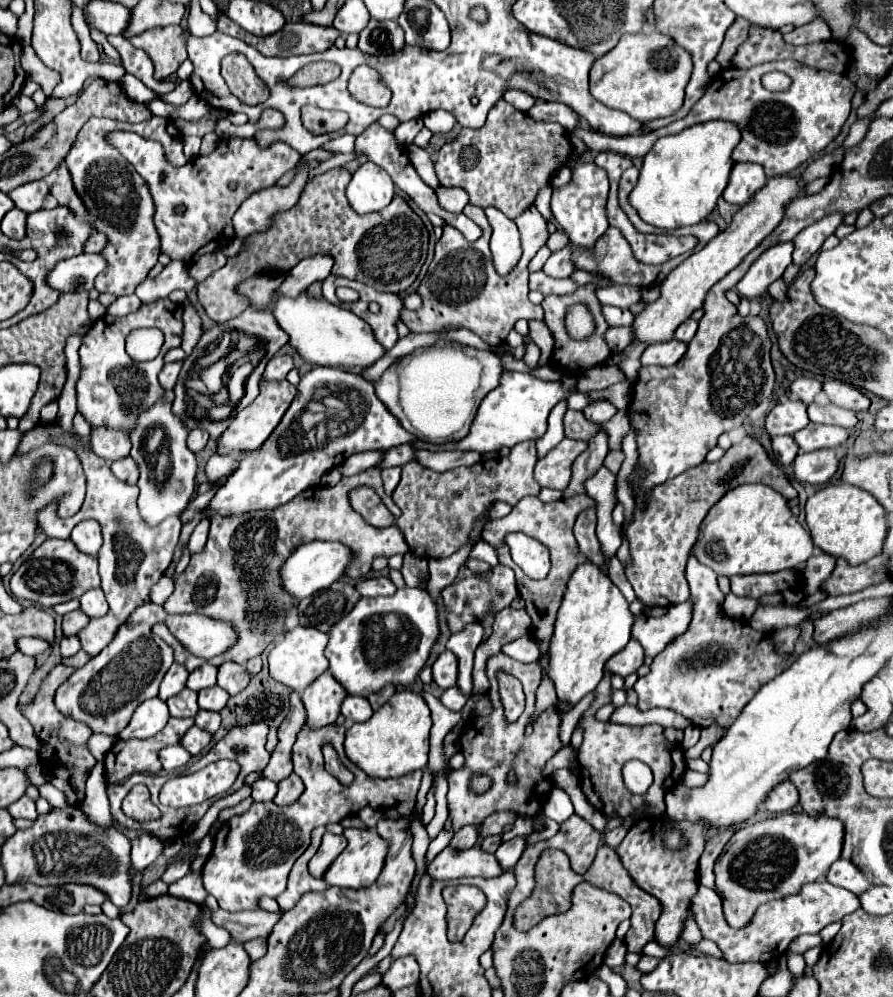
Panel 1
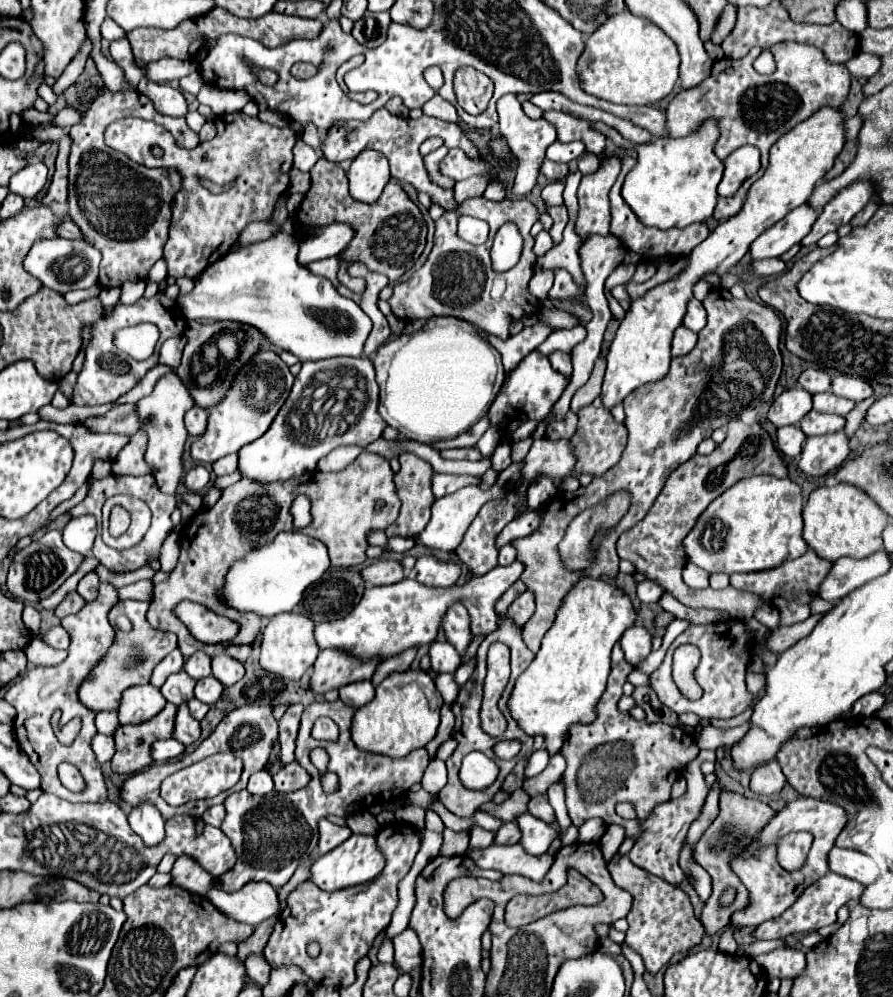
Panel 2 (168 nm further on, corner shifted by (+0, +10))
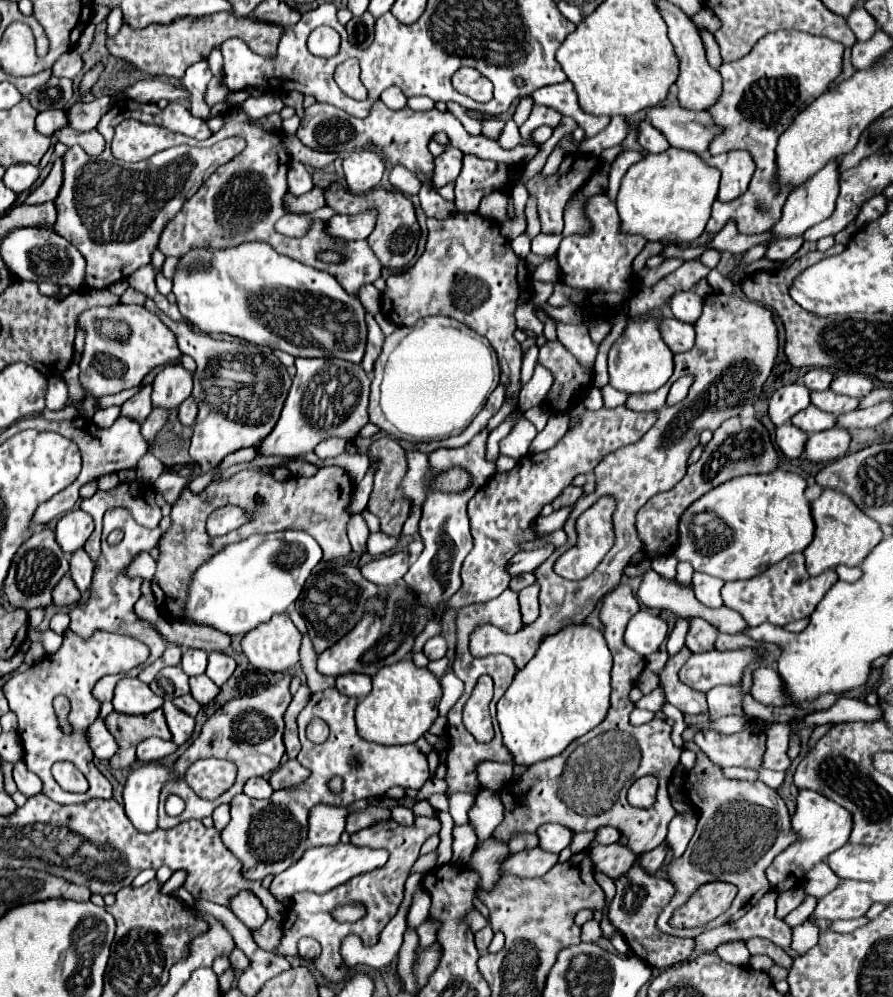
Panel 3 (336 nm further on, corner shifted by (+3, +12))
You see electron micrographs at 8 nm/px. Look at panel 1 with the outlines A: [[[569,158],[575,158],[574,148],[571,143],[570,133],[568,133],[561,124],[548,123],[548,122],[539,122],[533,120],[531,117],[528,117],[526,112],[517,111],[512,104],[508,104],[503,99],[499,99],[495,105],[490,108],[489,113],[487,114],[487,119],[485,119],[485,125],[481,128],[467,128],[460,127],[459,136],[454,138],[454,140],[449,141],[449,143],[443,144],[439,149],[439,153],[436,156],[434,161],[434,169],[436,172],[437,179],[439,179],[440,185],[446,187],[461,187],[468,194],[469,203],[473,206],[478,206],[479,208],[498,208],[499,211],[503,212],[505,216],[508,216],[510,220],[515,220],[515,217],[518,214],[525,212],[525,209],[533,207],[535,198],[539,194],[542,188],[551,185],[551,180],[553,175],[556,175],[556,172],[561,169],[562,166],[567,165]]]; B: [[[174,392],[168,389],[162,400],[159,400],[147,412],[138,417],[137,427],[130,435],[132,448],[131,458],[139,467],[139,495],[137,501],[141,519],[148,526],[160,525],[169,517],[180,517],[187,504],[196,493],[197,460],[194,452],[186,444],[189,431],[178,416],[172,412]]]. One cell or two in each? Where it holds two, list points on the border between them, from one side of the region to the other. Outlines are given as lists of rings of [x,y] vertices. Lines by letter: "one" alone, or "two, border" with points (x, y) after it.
A: one
B: one

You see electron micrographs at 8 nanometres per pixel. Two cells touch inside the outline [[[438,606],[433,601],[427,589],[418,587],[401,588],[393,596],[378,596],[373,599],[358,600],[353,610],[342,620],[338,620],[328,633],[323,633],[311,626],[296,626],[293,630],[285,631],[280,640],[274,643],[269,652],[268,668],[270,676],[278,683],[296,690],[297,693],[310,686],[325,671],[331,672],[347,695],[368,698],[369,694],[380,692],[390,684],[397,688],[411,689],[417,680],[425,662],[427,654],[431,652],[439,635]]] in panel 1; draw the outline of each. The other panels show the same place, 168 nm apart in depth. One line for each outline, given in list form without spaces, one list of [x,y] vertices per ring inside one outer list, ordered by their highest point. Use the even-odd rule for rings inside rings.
[[[418,587],[401,588],[393,596],[378,596],[373,599],[358,600],[353,610],[342,620],[338,620],[328,632],[329,640],[325,650],[328,671],[333,675],[347,695],[368,698],[369,694],[380,692],[390,684],[397,688],[411,689],[417,680],[427,654],[431,652],[439,635],[438,606],[427,589]]]
[[[296,626],[293,630],[285,631],[280,640],[274,643],[273,649],[269,652],[268,668],[270,676],[278,683],[296,690],[297,693],[310,686],[321,674],[328,671],[326,648],[329,640],[328,633],[323,633],[311,626]]]

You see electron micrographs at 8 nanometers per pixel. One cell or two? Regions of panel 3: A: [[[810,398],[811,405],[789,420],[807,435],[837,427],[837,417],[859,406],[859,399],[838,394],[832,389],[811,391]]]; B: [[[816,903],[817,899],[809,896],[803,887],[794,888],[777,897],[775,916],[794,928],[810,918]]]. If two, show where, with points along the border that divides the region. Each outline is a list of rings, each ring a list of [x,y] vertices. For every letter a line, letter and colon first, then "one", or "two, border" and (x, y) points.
A: two, border (811, 405), (832, 413), (836, 417)
B: two, border (808, 896), (795, 908), (782, 918)

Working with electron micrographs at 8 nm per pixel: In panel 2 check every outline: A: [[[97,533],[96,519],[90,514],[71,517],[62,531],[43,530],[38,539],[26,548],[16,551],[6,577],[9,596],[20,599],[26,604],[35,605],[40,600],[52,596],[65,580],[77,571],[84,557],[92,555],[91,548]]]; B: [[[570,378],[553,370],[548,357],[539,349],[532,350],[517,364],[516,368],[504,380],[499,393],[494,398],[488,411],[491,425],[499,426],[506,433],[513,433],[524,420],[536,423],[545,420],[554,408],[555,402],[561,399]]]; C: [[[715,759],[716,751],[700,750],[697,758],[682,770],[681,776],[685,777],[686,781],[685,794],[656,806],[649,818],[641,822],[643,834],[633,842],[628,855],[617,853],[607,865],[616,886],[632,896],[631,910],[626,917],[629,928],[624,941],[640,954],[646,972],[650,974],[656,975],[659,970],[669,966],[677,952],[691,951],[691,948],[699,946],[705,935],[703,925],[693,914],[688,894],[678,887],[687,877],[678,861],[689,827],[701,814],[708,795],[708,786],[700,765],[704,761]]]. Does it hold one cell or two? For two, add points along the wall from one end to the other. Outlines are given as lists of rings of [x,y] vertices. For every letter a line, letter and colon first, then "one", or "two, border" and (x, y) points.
A: two, border (62, 531), (62, 541), (68, 547), (84, 556)
B: one
C: two, border (628, 855), (634, 863), (643, 869), (677, 886)

